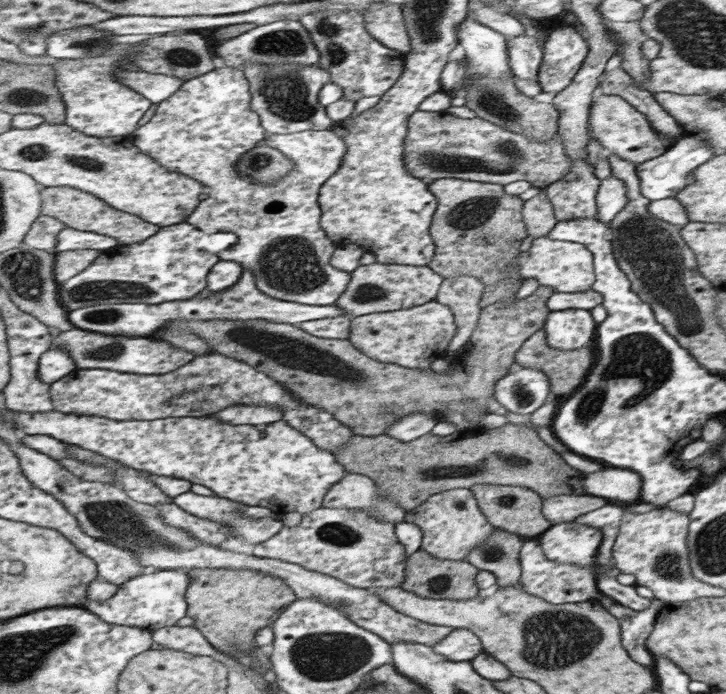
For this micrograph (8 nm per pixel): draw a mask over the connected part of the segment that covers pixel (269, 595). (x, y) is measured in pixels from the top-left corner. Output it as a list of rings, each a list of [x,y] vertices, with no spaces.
[[[196,568],[188,572],[191,586],[187,590],[189,614],[197,628],[216,650],[226,656],[245,661],[248,668],[259,672],[252,665],[252,652],[258,647],[255,636],[260,630],[271,627],[291,602],[296,600],[295,591],[280,577],[256,570],[232,568]]]

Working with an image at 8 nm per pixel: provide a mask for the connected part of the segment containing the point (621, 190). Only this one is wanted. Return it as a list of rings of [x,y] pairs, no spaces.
[[[614,176],[600,181],[598,202],[599,214],[597,220],[610,226],[609,223],[623,210],[628,202],[627,185]]]

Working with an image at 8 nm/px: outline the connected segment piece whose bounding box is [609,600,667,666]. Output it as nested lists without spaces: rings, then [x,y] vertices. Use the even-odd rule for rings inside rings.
[[[656,600],[642,612],[616,602],[610,606],[612,616],[620,616],[620,624],[624,624],[624,648],[628,648],[628,652],[632,652],[632,656],[636,656],[636,660],[640,660],[644,666],[652,666],[652,656],[646,650],[644,642],[658,622],[658,613],[666,605],[663,601]]]

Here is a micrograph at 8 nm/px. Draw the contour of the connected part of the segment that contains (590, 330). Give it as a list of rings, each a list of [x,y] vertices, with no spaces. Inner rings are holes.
[[[571,309],[551,312],[543,331],[552,349],[570,351],[592,345],[597,328],[590,311]]]

